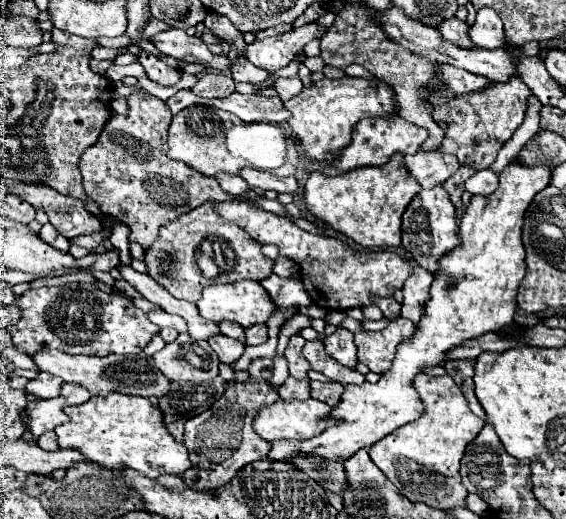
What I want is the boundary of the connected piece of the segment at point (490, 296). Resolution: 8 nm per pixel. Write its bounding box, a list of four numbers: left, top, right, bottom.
[268,163,550,461]

